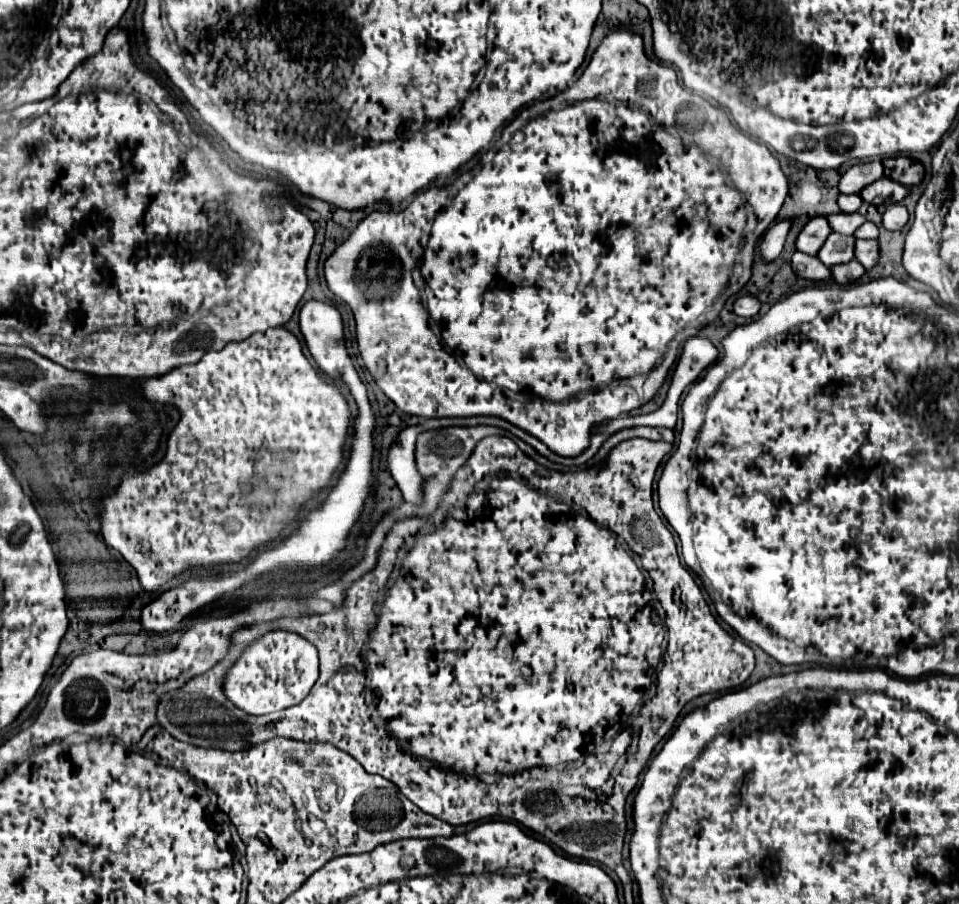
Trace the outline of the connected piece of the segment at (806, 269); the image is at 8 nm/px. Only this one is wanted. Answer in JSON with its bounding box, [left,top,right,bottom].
[791,252,831,280]

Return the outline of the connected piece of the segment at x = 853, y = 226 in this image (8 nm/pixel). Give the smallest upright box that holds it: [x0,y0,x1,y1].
[827,212,865,236]

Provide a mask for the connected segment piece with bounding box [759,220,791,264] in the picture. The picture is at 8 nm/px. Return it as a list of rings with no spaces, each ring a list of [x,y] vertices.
[[[779,220],[779,222],[775,222],[775,224],[765,232],[759,250],[761,250],[761,256],[763,256],[763,260],[765,260],[767,264],[779,258],[789,228],[791,228],[791,224],[789,224],[787,220]]]

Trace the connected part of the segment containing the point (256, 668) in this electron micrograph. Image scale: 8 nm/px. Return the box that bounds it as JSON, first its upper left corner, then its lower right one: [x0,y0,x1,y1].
[223,630,319,716]

